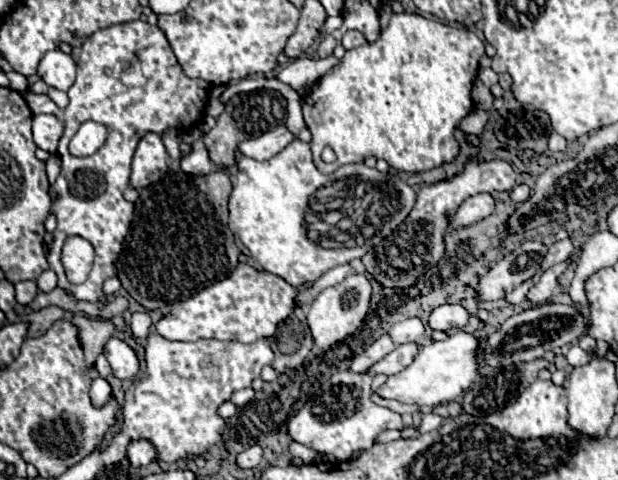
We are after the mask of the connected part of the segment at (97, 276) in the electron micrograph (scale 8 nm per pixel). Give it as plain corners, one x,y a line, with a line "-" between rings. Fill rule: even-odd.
132,20
132,22
102,28
102,30
94,32
82,44
80,56
78,56
78,76
76,76
76,82
72,84
72,88
68,90
70,104
66,108
58,108
48,98
48,94
34,94
30,90
24,96
24,100
28,102
28,106
34,114
40,114
40,112
52,114
66,126
66,130
60,138
60,144
58,144
58,154
62,158
62,170
60,170
60,176
56,178
56,182
50,186
52,212
56,214
58,224
56,224
56,230
52,232
52,242
46,246
46,258
48,258
50,270
54,270
58,276
58,288
74,294
78,300
98,302
102,298
102,294
104,294
102,284
106,278
116,276
116,260
120,258
122,242
126,238
126,232
128,232
132,216
134,216
134,204
124,198
124,190
128,188
130,164
132,164
132,156
134,156
134,150
136,150
140,138
146,132
162,134
166,128
176,128
176,130
186,128
188,130
188,128
196,126
204,116
208,90
210,90
210,84
206,80
192,80
184,72
178,72
178,64
174,64
174,54
170,52
170,46
166,44
166,36
162,36
162,30
158,26
150,26
148,22
142,22
142,20
-
88,120
106,126
106,130
108,130
106,146
102,146
96,154
92,154
88,158
76,158
68,152
68,142
76,134
78,126
-
68,236
86,238
94,246
94,252
96,252
96,260
92,264
92,272
90,272
88,280
78,286
70,284
66,280
66,274
62,272
62,264
60,264
60,250

